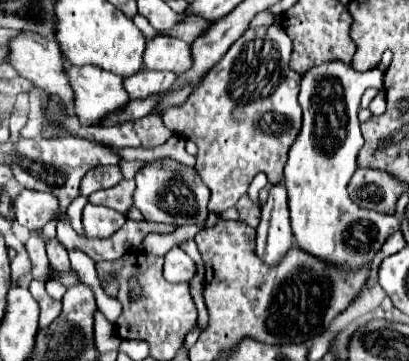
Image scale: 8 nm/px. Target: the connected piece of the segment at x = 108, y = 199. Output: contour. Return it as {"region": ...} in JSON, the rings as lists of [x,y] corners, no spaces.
{"region":[[[123,180],[123,182],[119,182],[117,186],[113,186],[109,190],[97,190],[97,192],[93,192],[89,196],[89,202],[115,208],[115,210],[119,210],[121,214],[127,216],[127,212],[133,206],[133,188],[135,188],[135,182],[131,182],[131,180],[125,182]]]}

